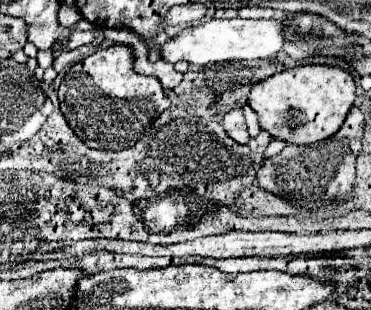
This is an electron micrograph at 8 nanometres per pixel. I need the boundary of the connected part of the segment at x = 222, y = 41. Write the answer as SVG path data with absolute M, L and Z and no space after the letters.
M288 17L276 19L210 19L196 27L184 29L176 39L164 43L160 47L162 59L168 63L188 61L196 65L210 65L218 61L256 61L272 57L274 53L282 51L284 45L284 31L286 31Z

